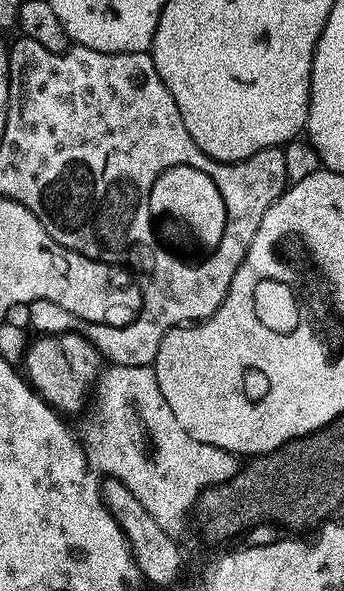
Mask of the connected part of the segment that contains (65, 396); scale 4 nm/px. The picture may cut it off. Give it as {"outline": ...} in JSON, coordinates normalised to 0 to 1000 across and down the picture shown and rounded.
{"outline":[[[151,567],[105,575],[105,580],[99,575],[87,582],[73,601],[73,616],[78,614],[73,635],[87,653],[186,704],[235,697],[250,679],[256,684],[267,673],[294,640],[294,629],[305,621],[302,602],[291,601],[276,582],[262,580],[244,567]]]}

